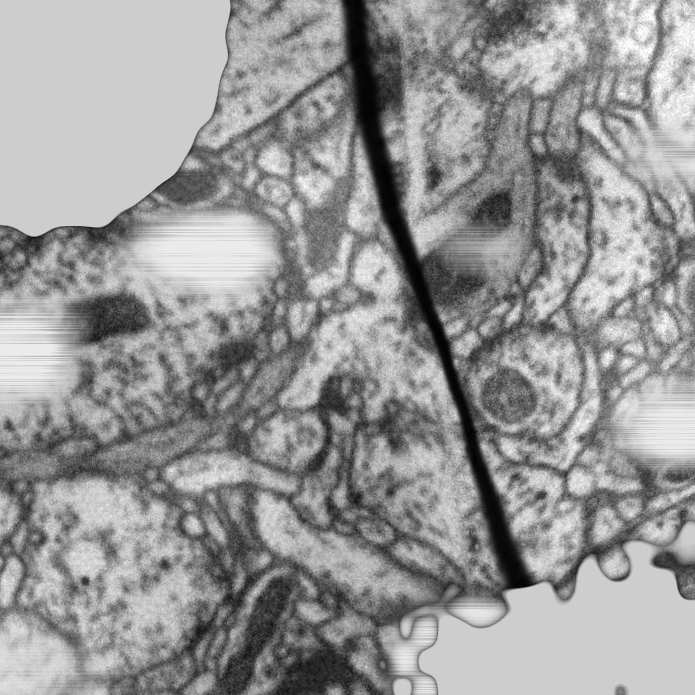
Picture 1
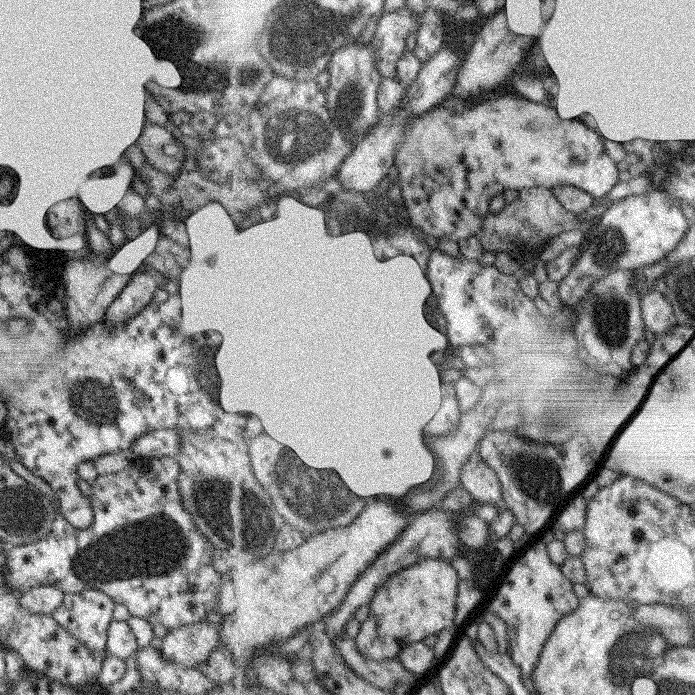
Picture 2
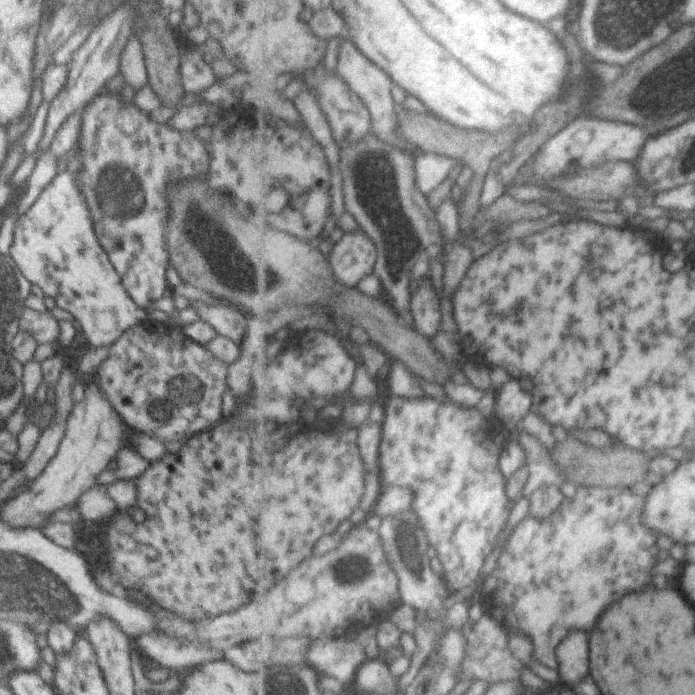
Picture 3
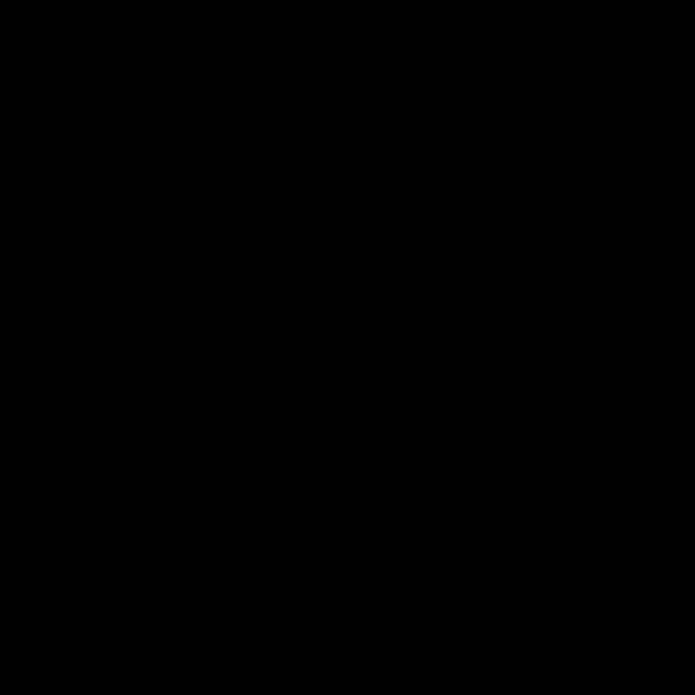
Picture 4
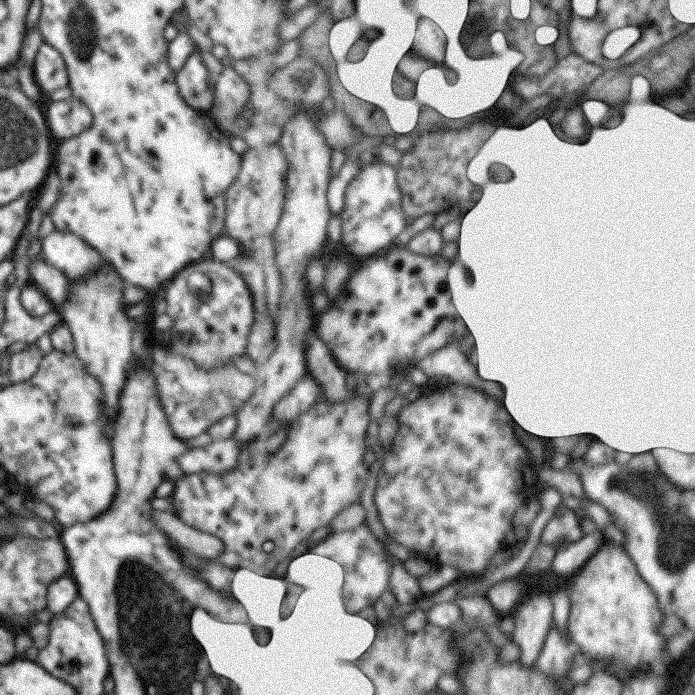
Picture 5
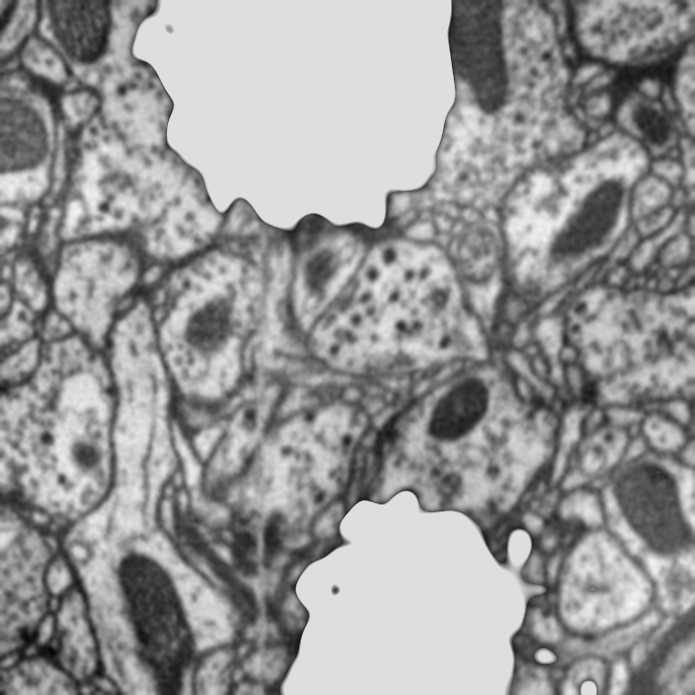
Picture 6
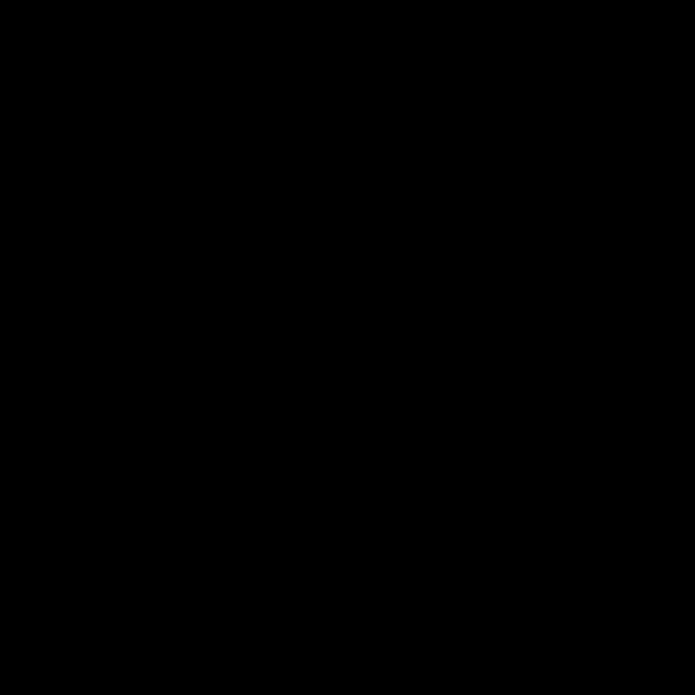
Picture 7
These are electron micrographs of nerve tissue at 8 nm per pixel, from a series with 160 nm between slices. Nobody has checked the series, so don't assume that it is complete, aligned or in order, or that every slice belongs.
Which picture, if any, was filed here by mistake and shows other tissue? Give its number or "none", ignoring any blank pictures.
2

